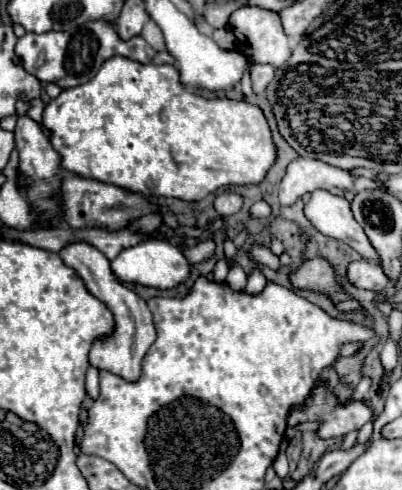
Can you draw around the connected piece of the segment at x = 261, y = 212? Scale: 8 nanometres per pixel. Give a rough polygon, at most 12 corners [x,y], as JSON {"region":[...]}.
{"region":[[256,201],[250,207],[252,219],[266,219],[272,207],[266,201]]}

